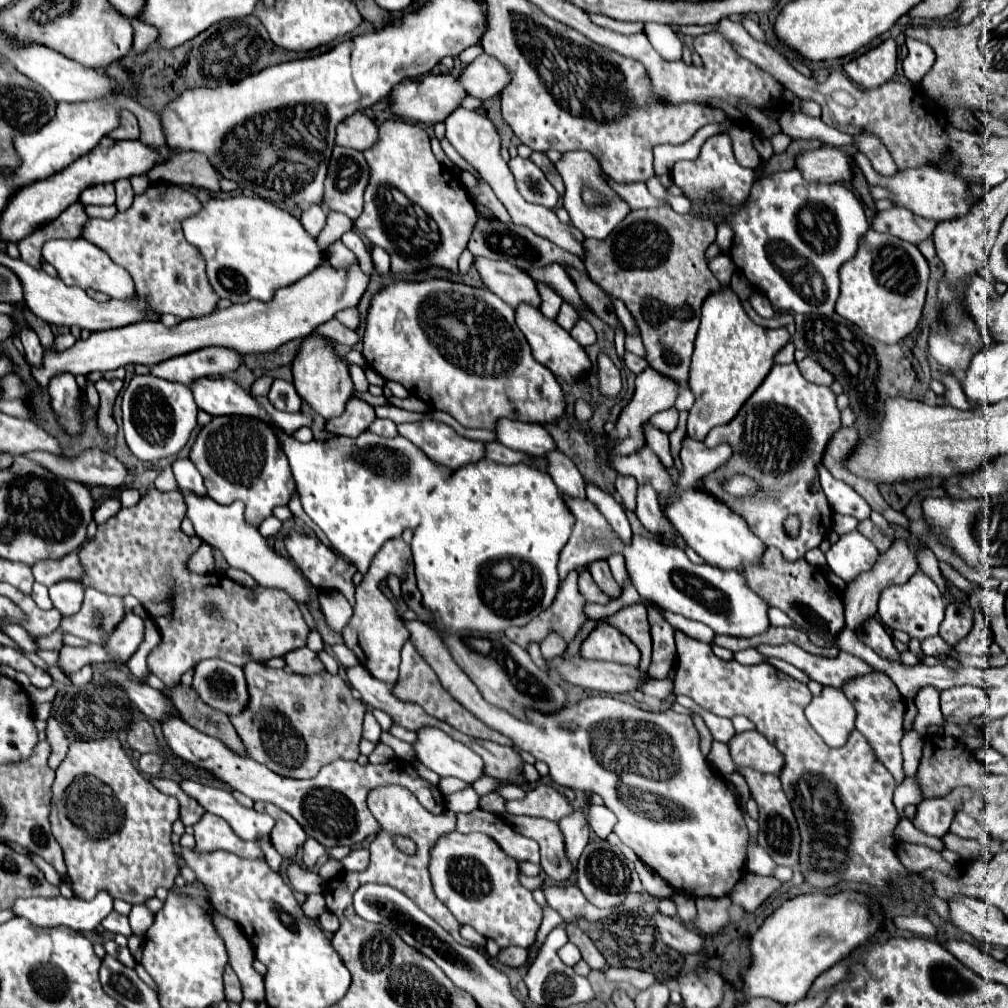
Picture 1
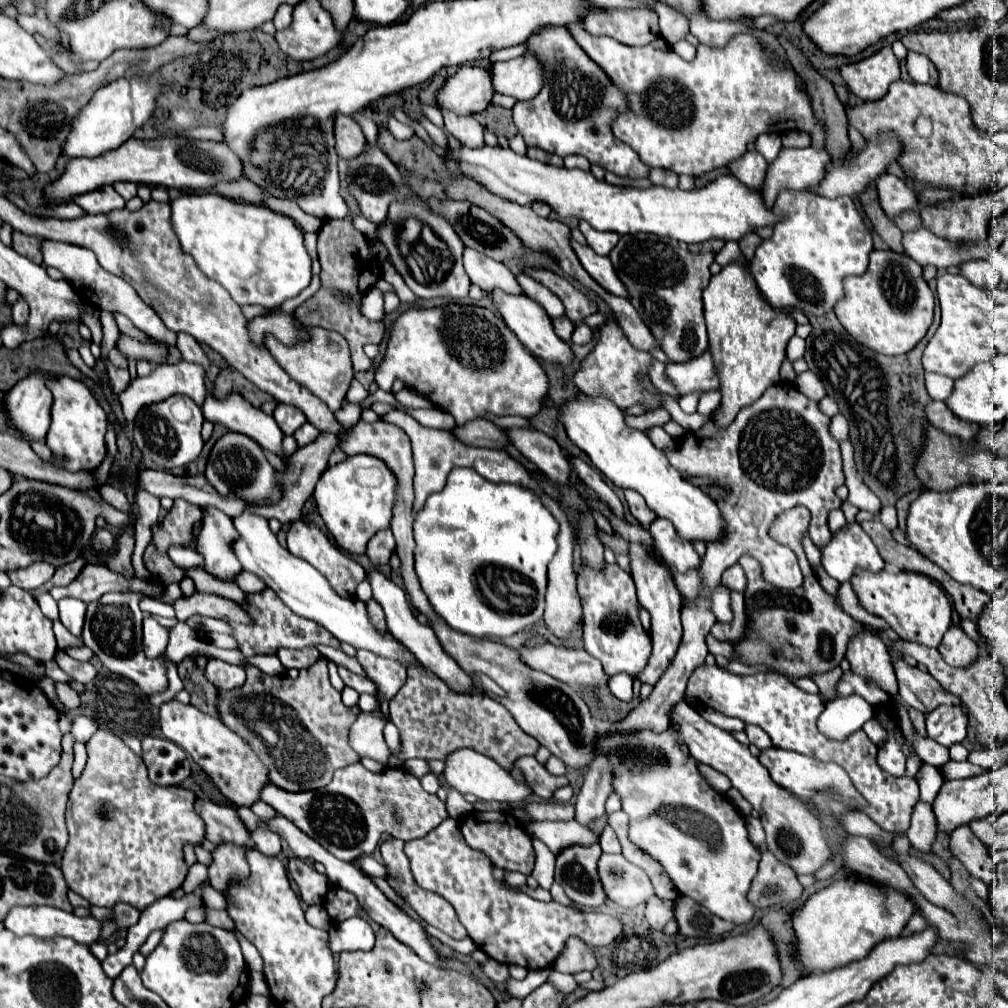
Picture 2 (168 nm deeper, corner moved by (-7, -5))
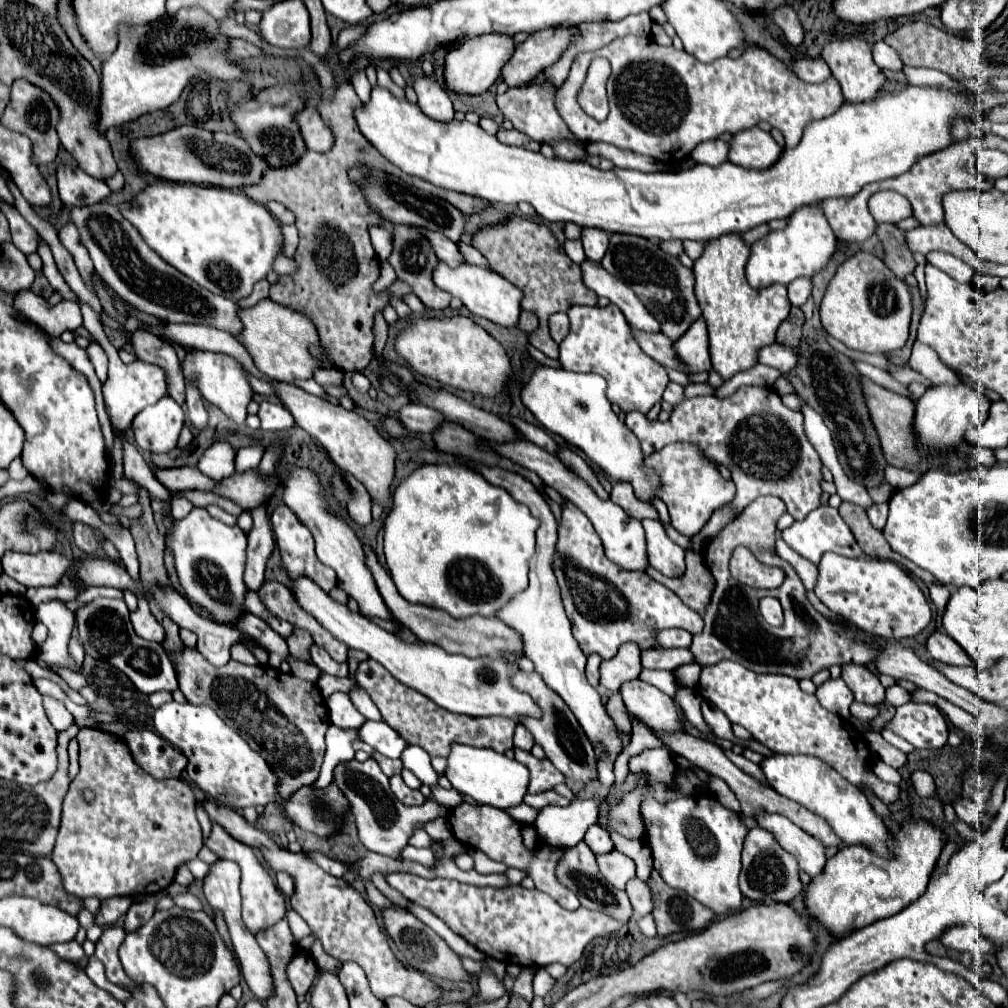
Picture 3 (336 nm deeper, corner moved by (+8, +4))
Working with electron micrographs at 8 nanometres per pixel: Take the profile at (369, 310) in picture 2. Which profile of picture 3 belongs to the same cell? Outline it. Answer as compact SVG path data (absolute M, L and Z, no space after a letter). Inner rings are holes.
M383 261L381 263L380 277L378 277L378 281L374 283L374 293L376 293L376 291L384 291L384 289L390 286L396 279L397 276L393 267L388 261Z

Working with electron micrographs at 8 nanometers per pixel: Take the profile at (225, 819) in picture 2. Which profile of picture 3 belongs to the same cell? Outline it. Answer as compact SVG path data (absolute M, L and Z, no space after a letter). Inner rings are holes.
M202 801L202 807L208 813L210 821L218 823L228 835L250 847L258 847L264 855L266 865L270 865L276 871L288 871L296 879L296 895L290 899L292 909L304 917L304 921L310 925L312 933L320 939L324 951L330 957L342 963L354 961L366 971L370 989L376 997L380 997L382 1001L388 997L402 997L414 1005L428 1005L442 995L442 987L438 987L430 977L418 973L416 969L406 967L394 957L388 945L386 929L380 927L374 909L362 895L358 895L358 891L350 883L328 873L324 875L324 871L318 865L304 859L302 853L290 853L286 849L280 849L266 833L248 825L244 817L238 815L234 809L218 805L214 801Z

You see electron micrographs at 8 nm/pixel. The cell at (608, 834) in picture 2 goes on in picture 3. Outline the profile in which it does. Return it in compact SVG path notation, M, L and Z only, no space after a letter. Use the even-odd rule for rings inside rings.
M592 825L592 827L586 831L584 841L586 841L586 845L588 845L596 855L608 853L608 851L614 849L614 843L612 843L608 831L604 831L604 829L598 827L598 825Z

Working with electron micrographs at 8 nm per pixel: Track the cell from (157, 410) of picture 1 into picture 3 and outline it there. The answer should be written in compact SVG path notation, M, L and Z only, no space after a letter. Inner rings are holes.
M162 397L156 405L140 411L132 421L132 433L136 447L150 453L170 453L178 447L178 437L184 425L182 407L170 399Z

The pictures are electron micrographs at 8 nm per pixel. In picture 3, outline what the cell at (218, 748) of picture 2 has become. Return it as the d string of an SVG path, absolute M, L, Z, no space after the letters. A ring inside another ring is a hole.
M168 701L156 709L154 727L158 735L162 735L186 755L188 777L214 801L232 809L242 809L248 805L266 805L276 801L278 779L274 771L210 707Z

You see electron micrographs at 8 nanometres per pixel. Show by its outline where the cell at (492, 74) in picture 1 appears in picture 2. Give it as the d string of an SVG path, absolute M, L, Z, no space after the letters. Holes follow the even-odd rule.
M527 52L509 62L493 64L495 92L531 100L543 86L543 64L533 52Z

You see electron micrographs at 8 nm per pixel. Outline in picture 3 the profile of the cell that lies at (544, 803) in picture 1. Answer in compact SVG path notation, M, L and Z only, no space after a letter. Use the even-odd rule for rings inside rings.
M544 791L544 793L538 793L538 795L526 795L524 797L524 803L530 805L530 807L534 807L534 809L542 809L546 805L560 805L560 807L564 807L570 801L564 799L562 795L554 793L554 791Z

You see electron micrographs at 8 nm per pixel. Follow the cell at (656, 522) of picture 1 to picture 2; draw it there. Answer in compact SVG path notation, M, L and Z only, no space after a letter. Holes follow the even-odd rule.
M657 518L649 532L655 538L655 546L663 560L675 568L675 572L689 572L691 568L697 568L701 564L701 556L695 552L693 544L687 544L679 534L675 534L675 528L669 520Z

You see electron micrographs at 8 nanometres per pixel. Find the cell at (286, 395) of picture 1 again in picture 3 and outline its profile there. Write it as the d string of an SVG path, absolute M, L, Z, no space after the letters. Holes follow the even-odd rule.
M270 401L260 403L258 417L262 421L262 429L266 431L288 431L294 427L290 411L280 403L270 403Z

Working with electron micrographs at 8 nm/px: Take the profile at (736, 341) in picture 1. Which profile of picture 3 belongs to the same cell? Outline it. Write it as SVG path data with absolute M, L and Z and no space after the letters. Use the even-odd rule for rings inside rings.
M722 235L720 239L712 239L706 243L704 255L694 261L694 275L696 275L696 285L694 293L698 299L698 305L702 309L702 317L706 319L708 325L708 339L710 339L710 359L714 371L728 381L732 375L746 371L758 363L758 351L764 345L770 345L776 341L776 329L778 325L788 317L790 311L790 301L786 295L784 285L776 287L764 287L764 291L756 291L748 285L744 267L748 261L748 245L742 241L740 235Z

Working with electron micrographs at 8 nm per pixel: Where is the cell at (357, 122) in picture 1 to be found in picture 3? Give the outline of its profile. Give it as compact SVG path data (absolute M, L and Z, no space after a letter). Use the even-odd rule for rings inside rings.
M316 107L300 111L300 115L296 115L296 119L298 119L296 123L300 125L300 129L304 131L304 141L308 143L310 151L326 153L332 149L332 143L334 143L332 129L324 123L324 119L320 117Z

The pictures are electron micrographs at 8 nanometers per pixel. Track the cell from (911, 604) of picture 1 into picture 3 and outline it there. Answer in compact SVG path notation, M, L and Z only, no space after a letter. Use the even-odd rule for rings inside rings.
M824 553L818 565L816 597L848 623L872 631L884 639L902 639L918 635L932 619L932 609L916 581L896 563L872 557L848 559L838 553Z

